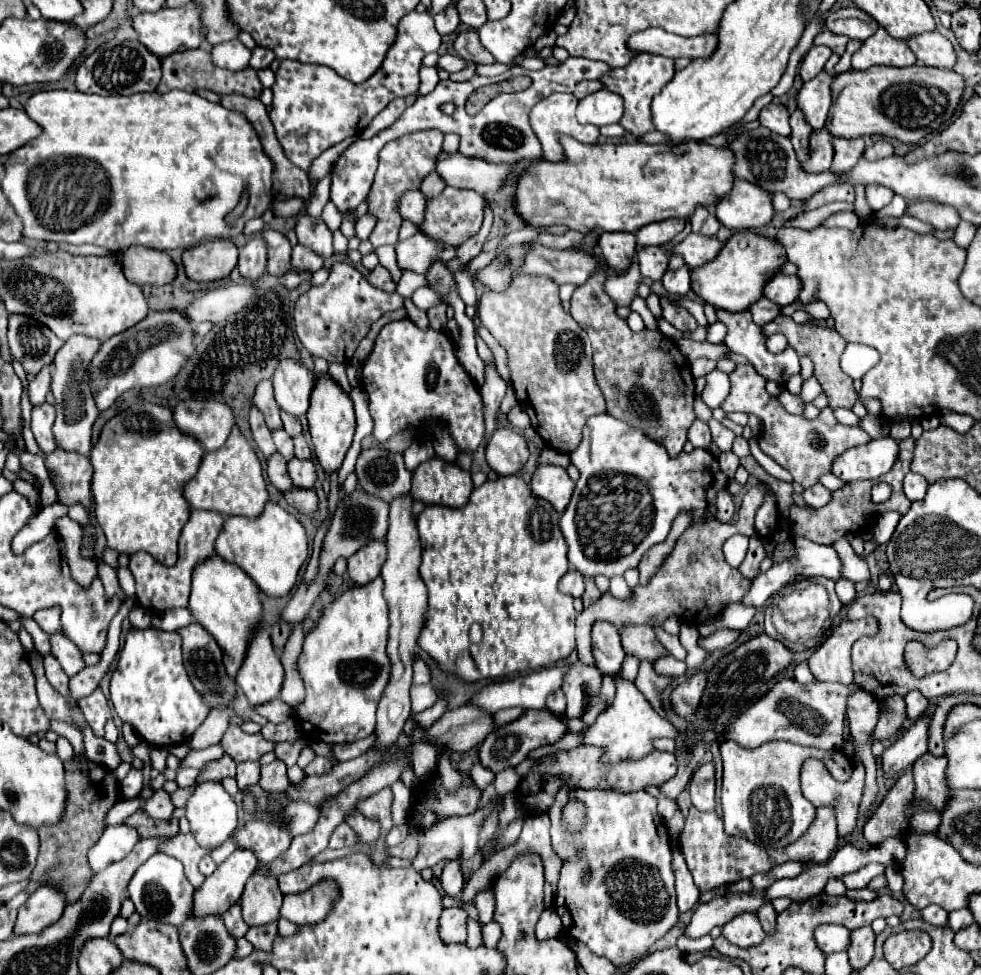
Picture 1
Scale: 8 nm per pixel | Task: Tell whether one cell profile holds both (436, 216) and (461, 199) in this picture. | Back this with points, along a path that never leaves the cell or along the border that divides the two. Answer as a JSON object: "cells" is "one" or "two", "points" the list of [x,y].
{"cells":"one","points":[[448,204]]}

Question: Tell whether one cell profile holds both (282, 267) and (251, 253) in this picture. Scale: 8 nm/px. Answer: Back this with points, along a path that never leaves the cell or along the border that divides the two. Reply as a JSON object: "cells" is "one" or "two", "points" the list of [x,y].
{"cells":"two","points":[[260,234],[264,239],[267,248],[267,273]]}

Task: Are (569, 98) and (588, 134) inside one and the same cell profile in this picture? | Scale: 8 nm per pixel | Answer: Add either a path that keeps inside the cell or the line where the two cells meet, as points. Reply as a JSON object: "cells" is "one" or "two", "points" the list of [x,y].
{"cells":"one","points":[[564,112],[586,136]]}

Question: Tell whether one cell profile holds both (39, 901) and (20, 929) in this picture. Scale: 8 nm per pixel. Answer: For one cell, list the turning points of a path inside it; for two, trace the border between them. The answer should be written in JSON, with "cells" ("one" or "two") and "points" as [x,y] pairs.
{"cells":"one","points":[[32,914]]}

